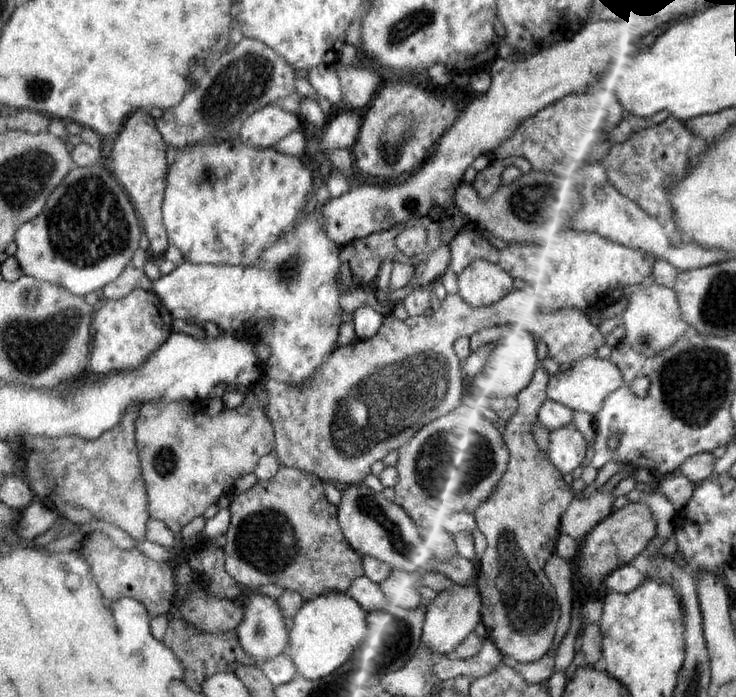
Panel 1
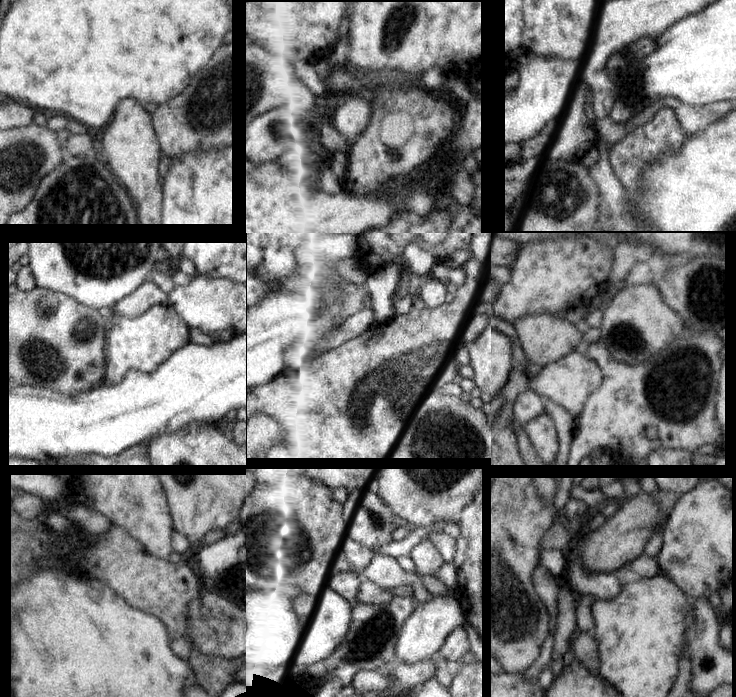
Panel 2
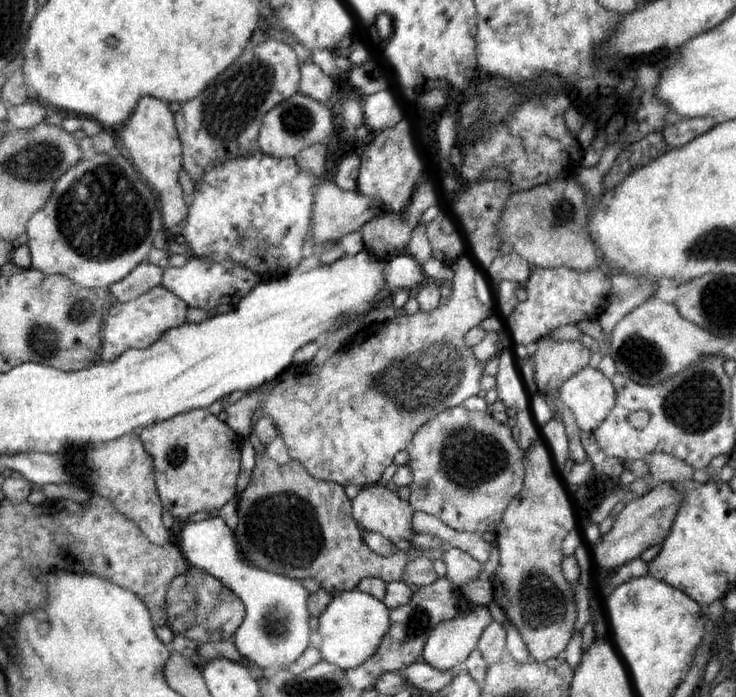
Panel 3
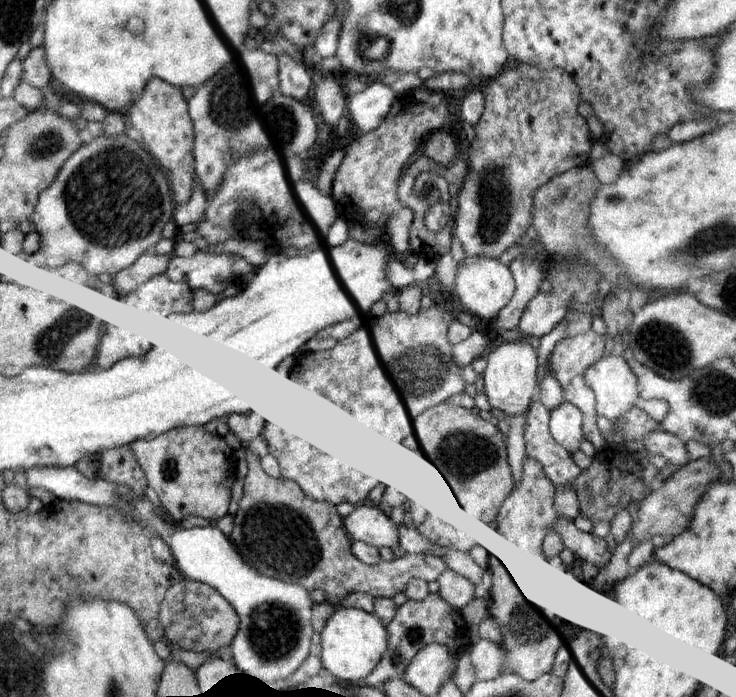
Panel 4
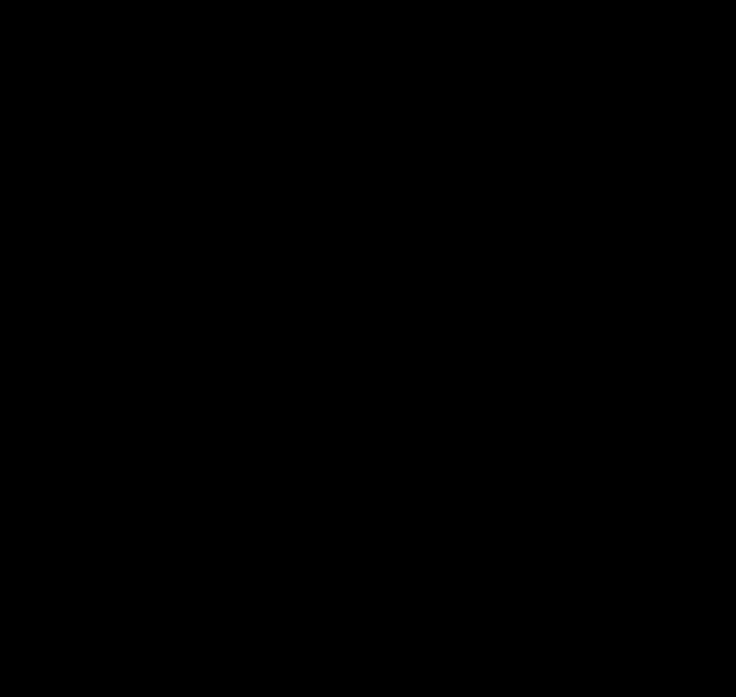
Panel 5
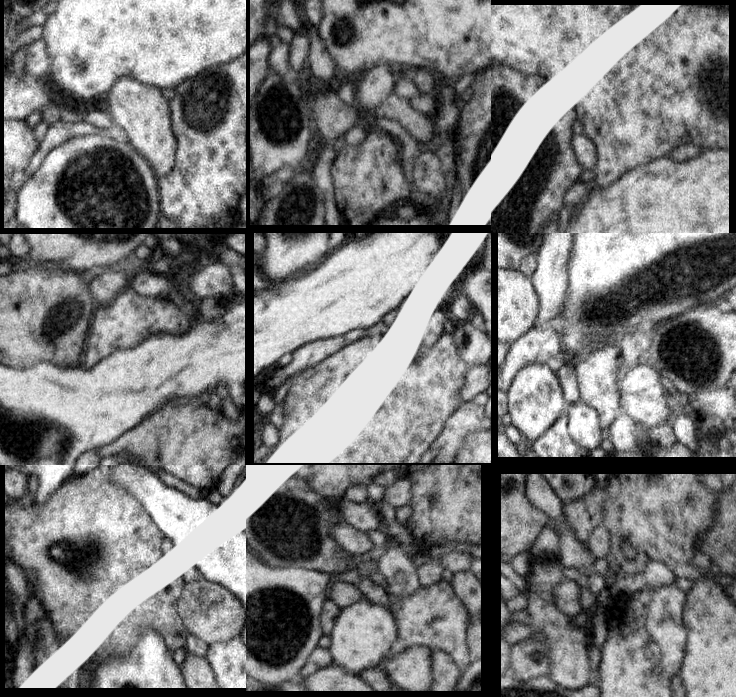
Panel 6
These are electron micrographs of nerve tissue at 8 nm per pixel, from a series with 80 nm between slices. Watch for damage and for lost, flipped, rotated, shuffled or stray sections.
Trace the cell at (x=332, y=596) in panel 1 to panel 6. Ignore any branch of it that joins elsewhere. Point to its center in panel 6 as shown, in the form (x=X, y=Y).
(x=363, y=632)

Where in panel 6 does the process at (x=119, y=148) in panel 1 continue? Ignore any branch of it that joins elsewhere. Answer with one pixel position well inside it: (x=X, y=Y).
(x=140, y=110)

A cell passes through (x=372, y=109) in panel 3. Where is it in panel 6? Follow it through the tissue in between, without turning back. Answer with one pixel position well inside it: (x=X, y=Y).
(x=379, y=82)

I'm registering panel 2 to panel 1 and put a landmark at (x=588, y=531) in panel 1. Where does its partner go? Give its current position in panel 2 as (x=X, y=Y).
(x=572, y=539)

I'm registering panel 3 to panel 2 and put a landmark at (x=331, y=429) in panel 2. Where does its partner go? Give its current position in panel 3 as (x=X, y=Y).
(x=329, y=433)

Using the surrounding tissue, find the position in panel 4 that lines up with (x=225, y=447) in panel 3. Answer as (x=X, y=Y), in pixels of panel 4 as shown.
(x=217, y=462)

